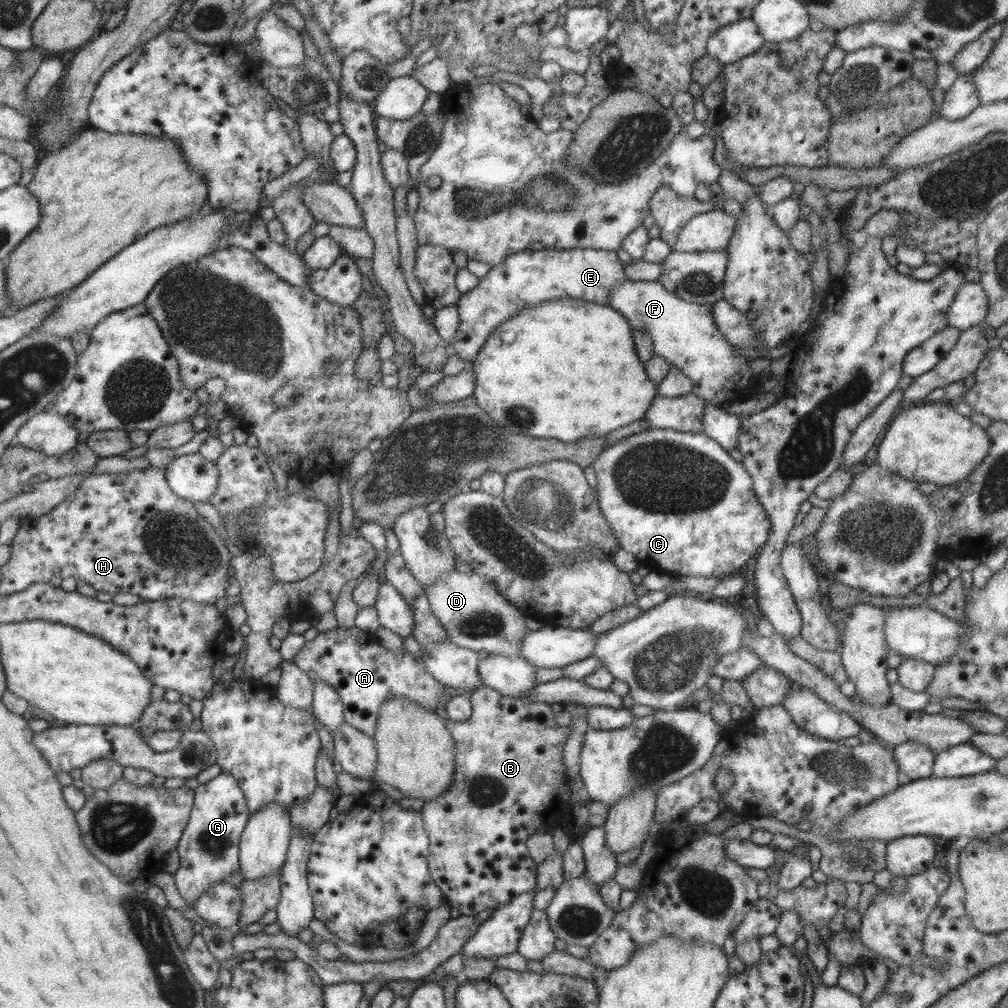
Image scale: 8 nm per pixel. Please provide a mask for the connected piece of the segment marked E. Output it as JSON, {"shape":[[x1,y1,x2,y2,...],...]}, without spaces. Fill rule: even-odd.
{"shape":[[579,246,567,250,527,248,515,252,503,262,490,267,475,287,459,296,456,304,459,326,448,350,464,362,472,361,491,330,523,309,563,298,606,305,610,288,623,283,625,279,627,276,623,274,623,264,615,251]]}

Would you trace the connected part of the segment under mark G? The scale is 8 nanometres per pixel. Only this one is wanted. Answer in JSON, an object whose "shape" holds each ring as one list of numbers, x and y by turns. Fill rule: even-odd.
{"shape":[[220,773,205,784,199,784,193,789,193,802,187,824,182,830,176,844,176,853,179,857,179,868,172,874,175,888,179,896,187,903,194,902,215,882,227,880,228,876,238,871,238,844,240,834,246,825,249,814,245,806,246,800,237,785,235,778]]}

